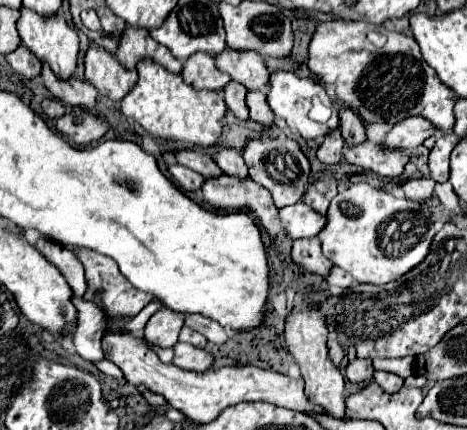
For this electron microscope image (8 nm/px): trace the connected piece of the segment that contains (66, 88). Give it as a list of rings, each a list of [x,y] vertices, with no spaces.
[[[43,62],[43,70],[41,70],[41,78],[45,88],[59,98],[63,104],[69,106],[85,106],[85,108],[95,108],[95,98],[97,98],[97,90],[93,84],[85,82],[85,80],[77,80],[75,76],[71,76],[69,80],[61,80],[57,78],[49,64]]]

